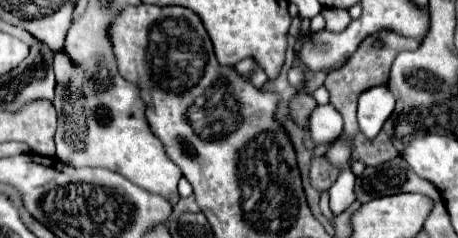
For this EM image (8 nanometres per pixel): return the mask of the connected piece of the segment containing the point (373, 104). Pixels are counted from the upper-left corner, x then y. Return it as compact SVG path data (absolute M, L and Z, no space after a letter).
M373 86L359 96L357 122L367 138L375 138L395 108L395 96L387 86Z

